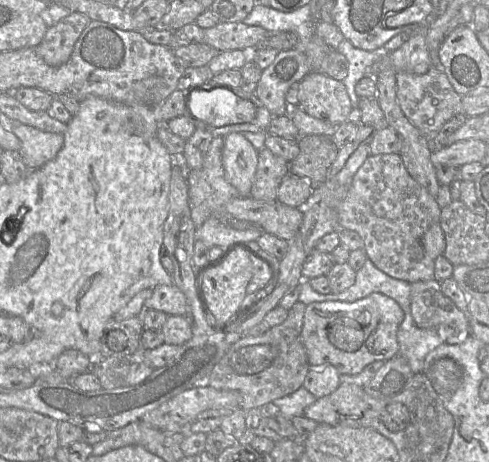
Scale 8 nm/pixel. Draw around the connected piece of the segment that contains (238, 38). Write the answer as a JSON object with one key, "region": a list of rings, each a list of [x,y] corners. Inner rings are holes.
{"region":[[[243,22],[218,23],[204,30],[203,42],[218,52],[243,50],[251,52],[269,32]]]}

